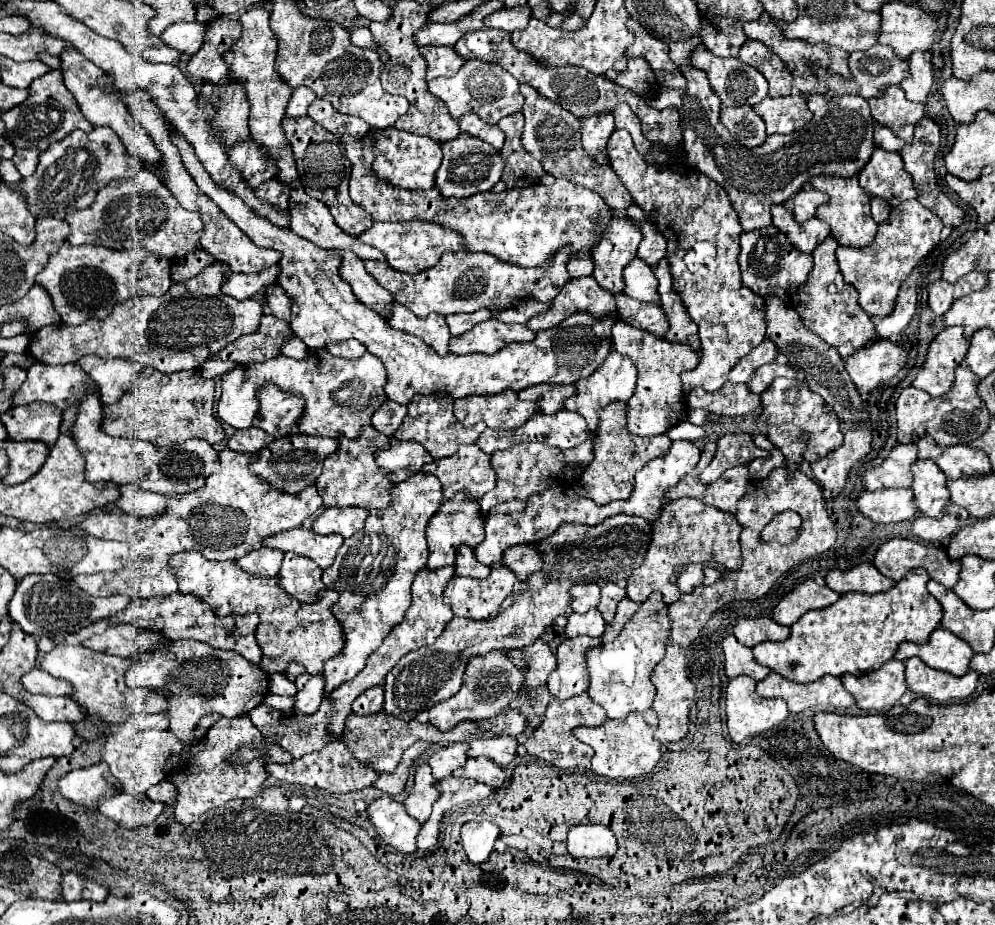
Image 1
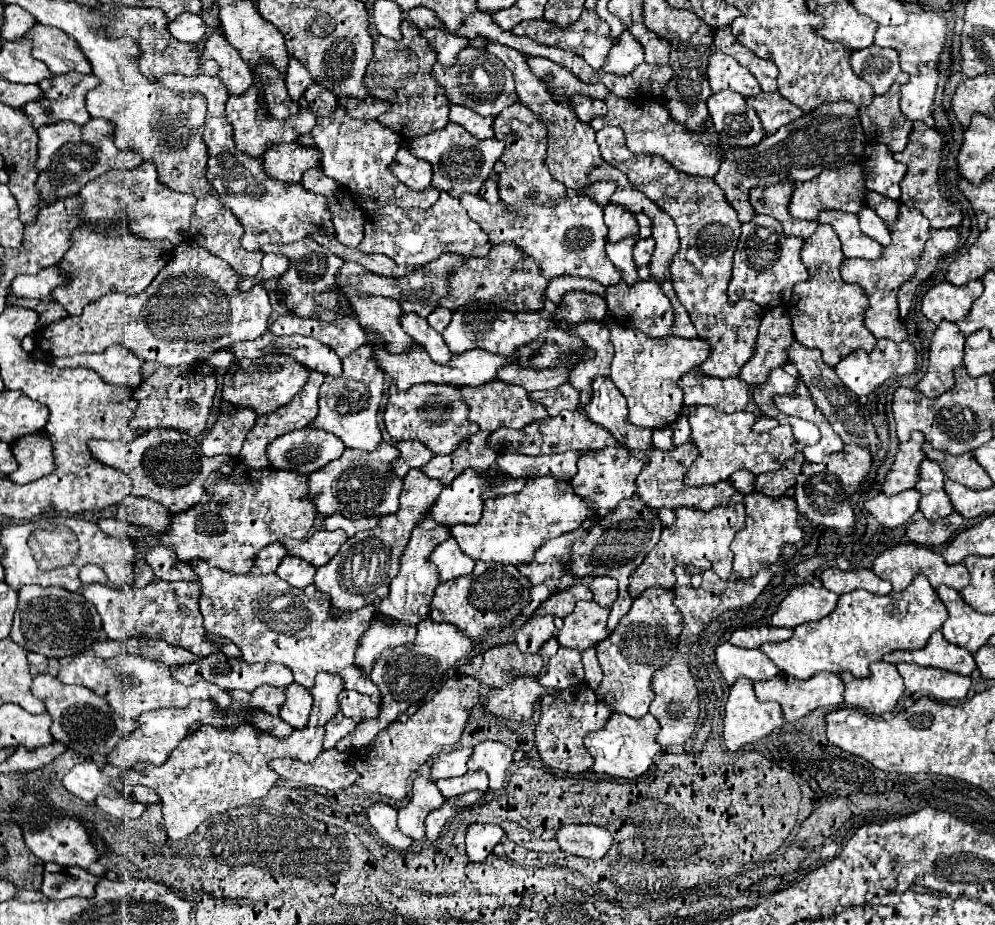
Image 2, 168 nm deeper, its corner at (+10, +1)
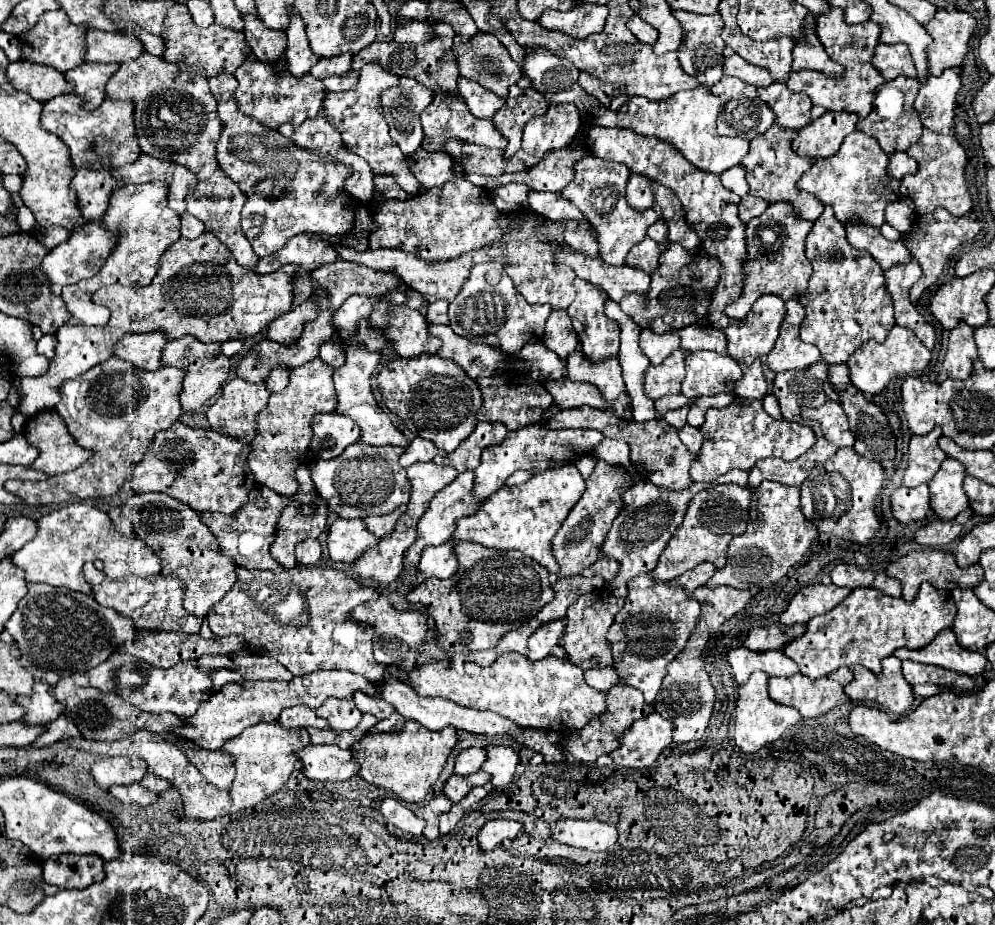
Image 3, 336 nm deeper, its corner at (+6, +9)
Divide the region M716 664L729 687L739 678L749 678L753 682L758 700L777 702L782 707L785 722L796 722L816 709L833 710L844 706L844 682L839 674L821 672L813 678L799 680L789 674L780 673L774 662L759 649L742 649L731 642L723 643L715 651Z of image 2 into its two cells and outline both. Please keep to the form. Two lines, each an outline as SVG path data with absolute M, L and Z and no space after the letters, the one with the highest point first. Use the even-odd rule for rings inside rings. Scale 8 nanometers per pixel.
M731 642L723 643L715 651L716 664L729 687L739 678L761 682L777 677L780 669L759 649L742 649Z
M821 672L807 680L799 680L789 674L778 673L775 678L754 682L753 688L761 702L777 702L782 707L785 722L796 722L816 709L833 710L845 705L844 682L839 674L832 672Z

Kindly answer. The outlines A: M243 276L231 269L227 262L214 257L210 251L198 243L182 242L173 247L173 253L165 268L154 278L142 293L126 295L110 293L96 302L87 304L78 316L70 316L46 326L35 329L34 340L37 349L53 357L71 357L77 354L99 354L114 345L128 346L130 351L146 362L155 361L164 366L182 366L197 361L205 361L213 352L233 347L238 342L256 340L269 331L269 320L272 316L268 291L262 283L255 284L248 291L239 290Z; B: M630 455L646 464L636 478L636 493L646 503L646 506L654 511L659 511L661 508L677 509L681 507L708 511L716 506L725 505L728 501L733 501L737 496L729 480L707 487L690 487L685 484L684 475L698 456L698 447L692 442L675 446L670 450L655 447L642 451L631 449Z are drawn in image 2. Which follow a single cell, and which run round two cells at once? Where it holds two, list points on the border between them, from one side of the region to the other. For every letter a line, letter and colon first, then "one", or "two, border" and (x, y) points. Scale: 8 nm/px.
A: one
B: one

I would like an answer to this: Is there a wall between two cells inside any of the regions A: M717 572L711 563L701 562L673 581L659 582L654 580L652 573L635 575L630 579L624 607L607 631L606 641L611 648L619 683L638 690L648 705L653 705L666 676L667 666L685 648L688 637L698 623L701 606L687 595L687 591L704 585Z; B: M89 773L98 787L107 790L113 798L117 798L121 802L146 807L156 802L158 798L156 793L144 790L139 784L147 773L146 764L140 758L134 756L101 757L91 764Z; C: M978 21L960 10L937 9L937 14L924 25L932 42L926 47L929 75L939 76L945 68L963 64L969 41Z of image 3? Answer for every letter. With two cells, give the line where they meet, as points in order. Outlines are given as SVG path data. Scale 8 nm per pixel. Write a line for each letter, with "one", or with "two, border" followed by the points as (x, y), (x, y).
A: one
B: two, border (138, 782), (113, 784), (107, 791)
C: one

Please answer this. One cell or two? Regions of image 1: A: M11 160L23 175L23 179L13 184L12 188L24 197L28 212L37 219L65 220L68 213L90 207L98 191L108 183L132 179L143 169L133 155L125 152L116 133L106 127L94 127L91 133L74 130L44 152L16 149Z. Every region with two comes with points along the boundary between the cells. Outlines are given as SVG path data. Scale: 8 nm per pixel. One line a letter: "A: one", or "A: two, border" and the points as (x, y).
A: two, border (40, 152), (33, 172), (23, 178)

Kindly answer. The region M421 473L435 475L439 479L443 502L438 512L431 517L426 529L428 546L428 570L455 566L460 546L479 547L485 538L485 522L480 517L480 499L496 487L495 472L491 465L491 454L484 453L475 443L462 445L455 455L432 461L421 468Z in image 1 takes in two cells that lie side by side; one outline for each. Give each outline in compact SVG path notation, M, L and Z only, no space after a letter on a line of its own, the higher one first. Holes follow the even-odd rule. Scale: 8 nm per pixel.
M475 443L462 445L456 451L455 455L432 461L421 468L421 473L435 475L439 479L443 501L450 501L456 494L466 494L471 501L480 502L488 491L496 487L495 472L491 465L491 454L484 453Z
M456 494L450 501L443 501L438 512L428 522L425 534L428 546L428 570L455 566L460 546L479 547L485 538L485 522L480 517L480 504L469 500L466 494Z

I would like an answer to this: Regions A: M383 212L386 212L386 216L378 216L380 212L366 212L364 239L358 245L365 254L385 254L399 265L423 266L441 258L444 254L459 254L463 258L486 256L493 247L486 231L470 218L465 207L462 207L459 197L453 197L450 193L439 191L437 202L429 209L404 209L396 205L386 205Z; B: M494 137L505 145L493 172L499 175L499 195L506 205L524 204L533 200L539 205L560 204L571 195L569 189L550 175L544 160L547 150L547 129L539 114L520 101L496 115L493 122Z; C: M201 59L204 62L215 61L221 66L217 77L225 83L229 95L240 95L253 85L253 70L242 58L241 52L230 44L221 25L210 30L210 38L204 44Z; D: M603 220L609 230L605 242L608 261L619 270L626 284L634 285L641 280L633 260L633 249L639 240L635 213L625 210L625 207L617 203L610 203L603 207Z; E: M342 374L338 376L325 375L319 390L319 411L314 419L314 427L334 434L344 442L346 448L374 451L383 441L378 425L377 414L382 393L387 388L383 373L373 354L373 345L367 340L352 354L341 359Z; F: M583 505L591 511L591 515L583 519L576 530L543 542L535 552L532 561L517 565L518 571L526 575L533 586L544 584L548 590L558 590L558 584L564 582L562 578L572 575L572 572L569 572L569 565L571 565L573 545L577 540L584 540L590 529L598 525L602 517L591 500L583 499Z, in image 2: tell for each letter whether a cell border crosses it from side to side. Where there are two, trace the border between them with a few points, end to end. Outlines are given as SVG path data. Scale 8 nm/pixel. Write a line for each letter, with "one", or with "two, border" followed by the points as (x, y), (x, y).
A: one
B: one
C: one
D: two, border (637, 233), (627, 234), (617, 241), (608, 240)
E: one
F: one

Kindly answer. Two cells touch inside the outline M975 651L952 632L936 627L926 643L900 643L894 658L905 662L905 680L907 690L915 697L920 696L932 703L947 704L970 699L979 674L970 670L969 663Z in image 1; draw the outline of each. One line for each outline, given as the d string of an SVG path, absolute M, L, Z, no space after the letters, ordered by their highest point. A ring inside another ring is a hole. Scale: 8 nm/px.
M938 626L929 635L926 643L900 643L894 658L905 662L910 657L919 657L932 669L961 677L970 670L969 663L974 653L972 647L960 637Z
M910 657L905 661L907 690L913 692L915 697L924 697L932 703L968 701L975 690L978 678L979 674L972 670L968 670L961 677L937 671L919 657Z

